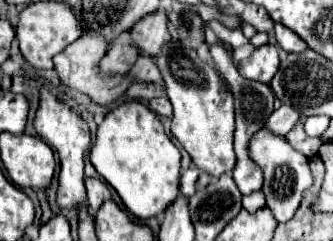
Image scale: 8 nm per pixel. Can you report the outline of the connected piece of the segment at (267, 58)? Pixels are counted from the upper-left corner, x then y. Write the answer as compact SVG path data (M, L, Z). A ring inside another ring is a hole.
M262 45L254 49L254 53L248 59L238 63L238 71L244 79L270 83L278 71L278 65L280 65L278 49L272 45Z

